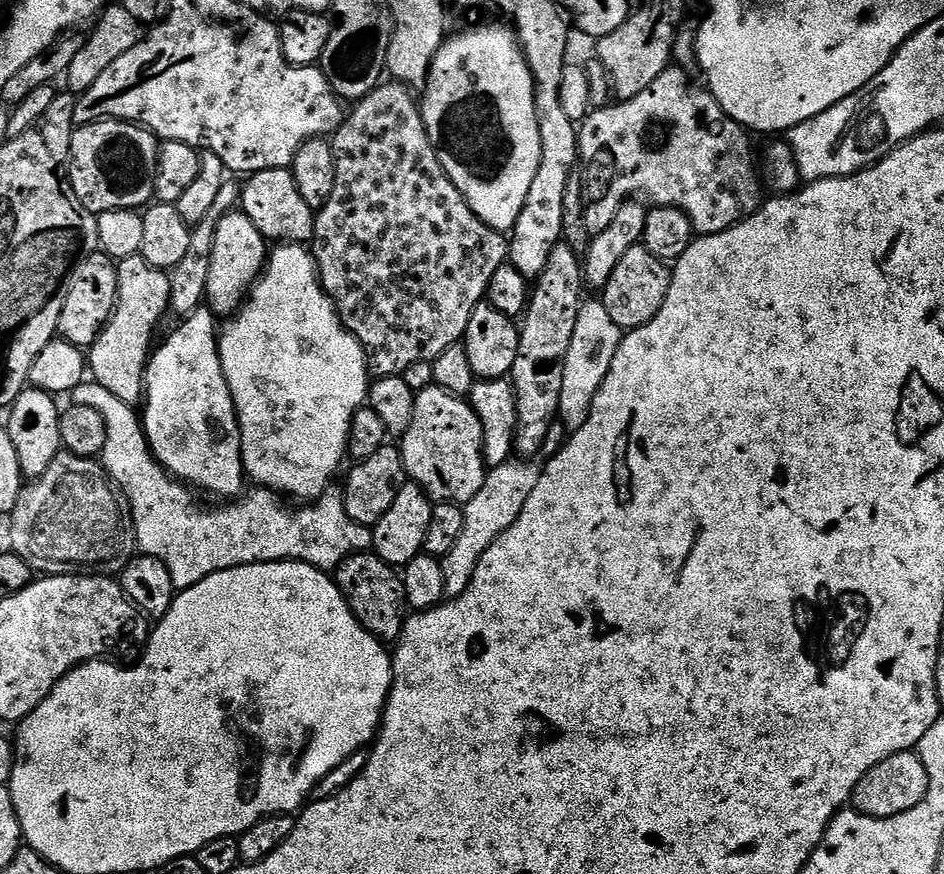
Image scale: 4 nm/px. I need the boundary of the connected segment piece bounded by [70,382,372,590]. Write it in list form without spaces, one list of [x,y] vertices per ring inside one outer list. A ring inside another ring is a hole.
[[[95,382],[79,384],[70,394],[73,401],[90,406],[102,414],[106,422],[106,442],[102,453],[102,467],[109,480],[122,493],[126,507],[132,514],[132,529],[136,531],[136,547],[143,555],[158,558],[170,572],[177,590],[193,588],[210,574],[241,568],[247,564],[276,564],[279,560],[300,560],[323,572],[335,573],[336,567],[355,552],[366,552],[372,546],[372,528],[359,524],[346,514],[344,494],[339,487],[329,486],[311,506],[287,508],[285,501],[268,488],[252,486],[235,497],[225,508],[207,508],[195,500],[188,485],[168,475],[148,450],[141,417],[133,405],[114,398],[110,390]]]

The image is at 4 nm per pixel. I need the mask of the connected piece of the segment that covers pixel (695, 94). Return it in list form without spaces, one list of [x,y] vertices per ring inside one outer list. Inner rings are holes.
[[[669,66],[642,94],[612,102],[609,108],[600,108],[597,112],[596,109],[589,111],[579,125],[578,164],[583,175],[586,228],[592,236],[602,234],[602,230],[614,222],[614,214],[633,198],[643,198],[652,206],[682,210],[691,218],[692,227],[700,236],[713,236],[733,228],[761,207],[762,180],[757,165],[756,168],[752,165],[749,133],[722,110],[711,92],[703,87],[695,88],[684,72],[687,71],[683,67]],[[659,140],[662,147],[672,144],[676,151],[676,172],[656,168],[660,164]]]

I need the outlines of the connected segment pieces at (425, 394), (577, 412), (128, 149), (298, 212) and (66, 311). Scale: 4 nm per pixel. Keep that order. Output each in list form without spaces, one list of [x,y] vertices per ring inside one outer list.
[[[435,386],[423,388],[416,393],[414,418],[398,447],[400,457],[404,459],[405,473],[410,477],[411,483],[419,484],[433,501],[463,506],[470,502],[470,498],[474,498],[474,494],[478,494],[478,490],[482,490],[486,475],[482,424],[478,422],[478,416],[467,399]]]
[[[585,299],[578,310],[578,322],[574,322],[574,334],[570,338],[570,350],[566,350],[566,362],[562,370],[562,394],[560,395],[558,420],[559,423],[562,422],[568,427],[569,433],[576,432],[587,422],[594,398],[598,394],[602,382],[606,382],[606,378],[610,374],[610,362],[614,362],[614,354],[618,354],[621,339],[622,330],[614,322],[614,318],[610,318],[603,299]]]
[[[96,120],[93,124],[81,124],[73,131],[70,142],[68,182],[86,212],[99,214],[127,208],[140,210],[153,199],[156,191],[156,160],[159,156],[158,138],[141,124],[131,124],[128,120]]]
[[[289,169],[262,170],[251,173],[245,180],[248,181],[243,181],[239,207],[250,218],[250,222],[258,226],[265,241],[287,242],[301,246],[311,241],[316,225],[314,210],[306,206],[306,198],[298,194],[298,186]]]
[[[99,250],[76,265],[71,278],[68,279],[68,287],[64,289],[62,314],[56,327],[59,339],[70,342],[78,349],[87,350],[99,338],[100,331],[106,327],[116,308],[118,298],[116,265],[117,261],[111,260]]]

